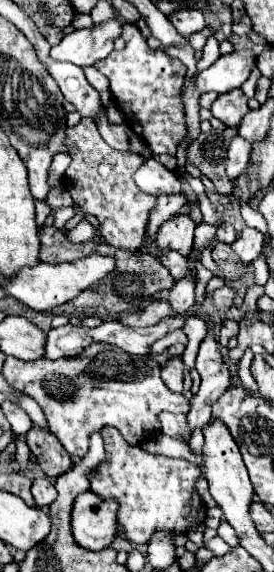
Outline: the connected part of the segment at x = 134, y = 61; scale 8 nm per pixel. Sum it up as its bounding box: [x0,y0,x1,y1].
[94,24,188,170]

